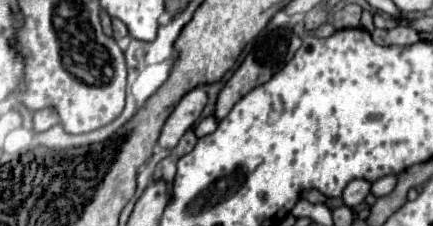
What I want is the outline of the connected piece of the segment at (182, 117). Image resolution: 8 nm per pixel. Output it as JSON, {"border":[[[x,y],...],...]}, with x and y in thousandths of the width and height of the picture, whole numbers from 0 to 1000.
{"border":[[[467,385],[434,403],[411,447],[411,465],[393,500],[393,518],[383,527],[370,615],[365,615],[365,642],[379,659],[402,659],[406,633],[416,624],[416,606],[425,597],[425,580],[457,535],[471,465],[476,465],[476,403]]]}

